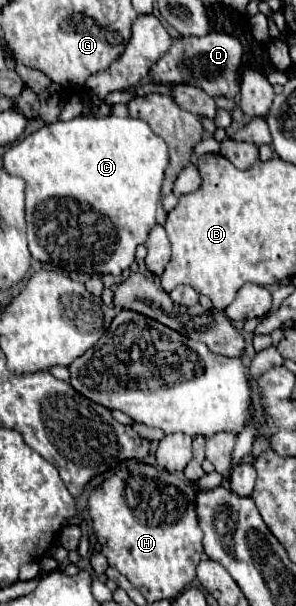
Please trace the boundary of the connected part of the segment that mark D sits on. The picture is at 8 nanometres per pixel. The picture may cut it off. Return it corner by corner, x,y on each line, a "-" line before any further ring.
207,33
203,37
181,37
175,39
169,53
153,65
153,79
157,83
189,83
201,87
207,95
233,99
239,89
239,79
235,79
235,69
241,65
241,43
225,33

